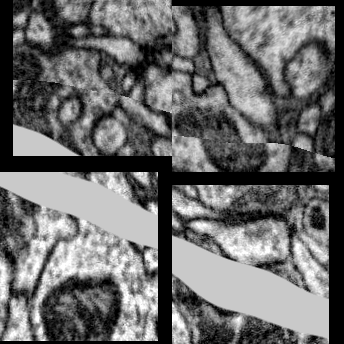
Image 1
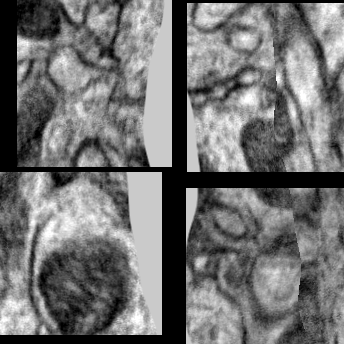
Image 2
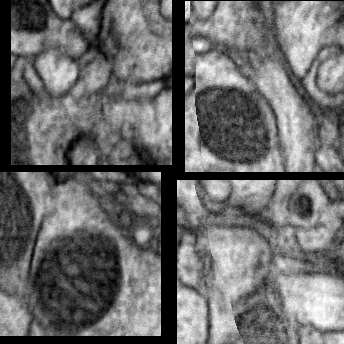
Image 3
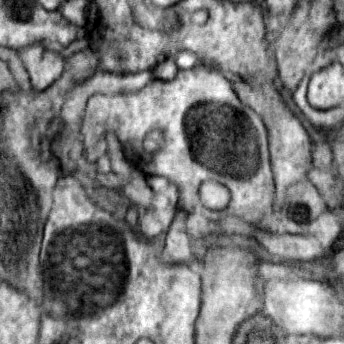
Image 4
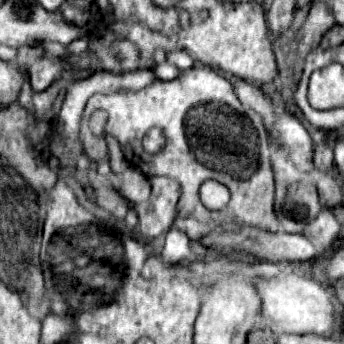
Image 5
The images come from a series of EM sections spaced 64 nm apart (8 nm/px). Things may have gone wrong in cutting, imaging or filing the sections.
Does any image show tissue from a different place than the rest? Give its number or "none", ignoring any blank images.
none

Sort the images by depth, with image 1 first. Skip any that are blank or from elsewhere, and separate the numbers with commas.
1, 2, 3, 4, 5

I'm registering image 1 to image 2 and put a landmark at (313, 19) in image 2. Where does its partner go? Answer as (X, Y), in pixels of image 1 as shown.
(246, 39)

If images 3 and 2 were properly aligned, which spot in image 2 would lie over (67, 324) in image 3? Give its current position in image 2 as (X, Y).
(78, 326)

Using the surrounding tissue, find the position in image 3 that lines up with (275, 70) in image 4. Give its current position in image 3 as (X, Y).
(284, 55)

